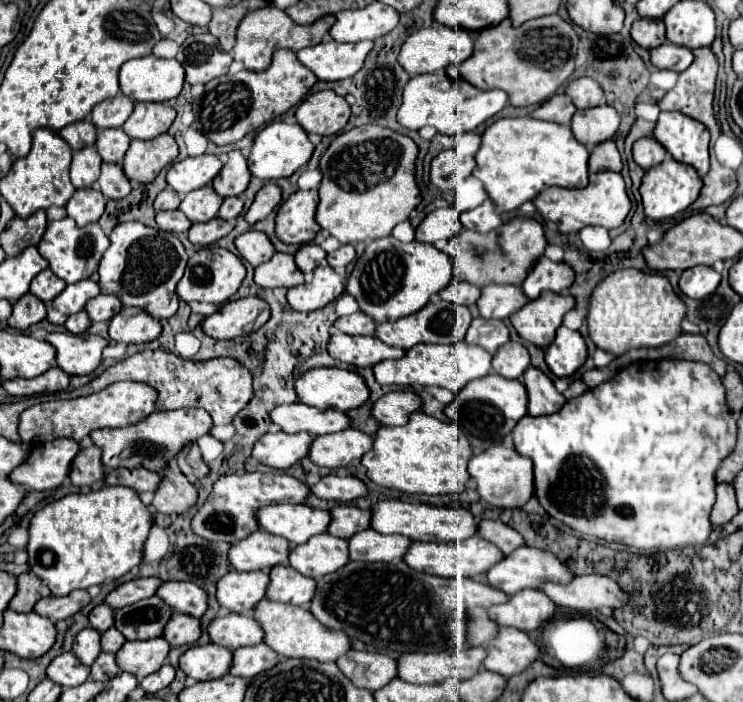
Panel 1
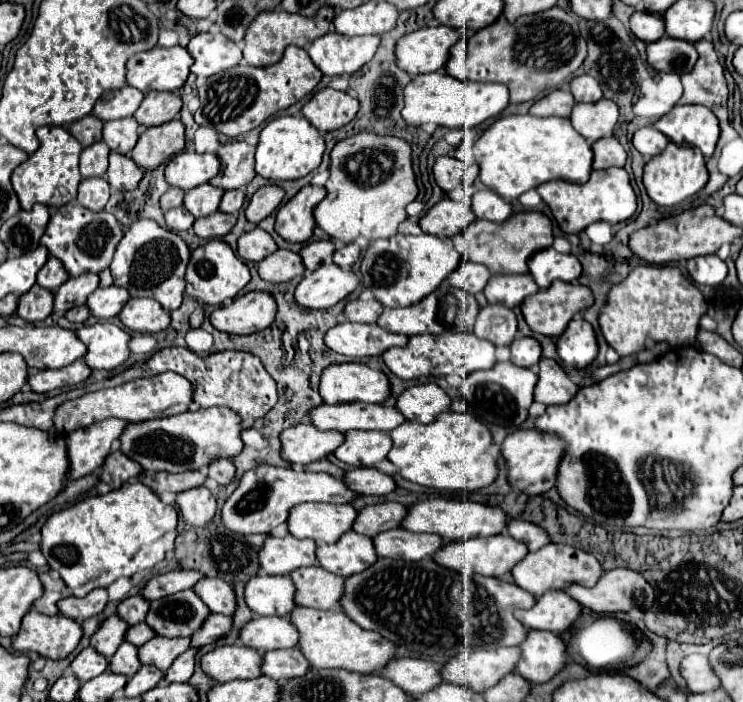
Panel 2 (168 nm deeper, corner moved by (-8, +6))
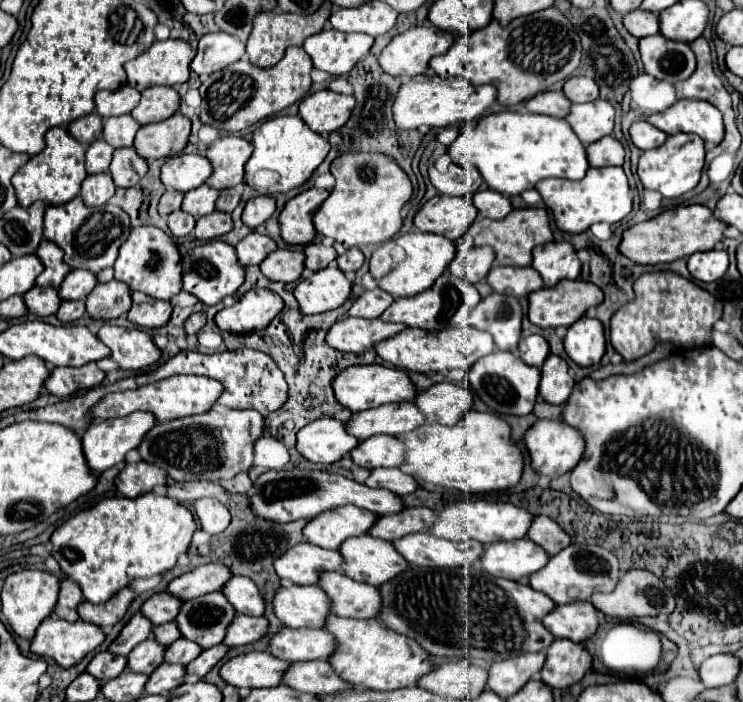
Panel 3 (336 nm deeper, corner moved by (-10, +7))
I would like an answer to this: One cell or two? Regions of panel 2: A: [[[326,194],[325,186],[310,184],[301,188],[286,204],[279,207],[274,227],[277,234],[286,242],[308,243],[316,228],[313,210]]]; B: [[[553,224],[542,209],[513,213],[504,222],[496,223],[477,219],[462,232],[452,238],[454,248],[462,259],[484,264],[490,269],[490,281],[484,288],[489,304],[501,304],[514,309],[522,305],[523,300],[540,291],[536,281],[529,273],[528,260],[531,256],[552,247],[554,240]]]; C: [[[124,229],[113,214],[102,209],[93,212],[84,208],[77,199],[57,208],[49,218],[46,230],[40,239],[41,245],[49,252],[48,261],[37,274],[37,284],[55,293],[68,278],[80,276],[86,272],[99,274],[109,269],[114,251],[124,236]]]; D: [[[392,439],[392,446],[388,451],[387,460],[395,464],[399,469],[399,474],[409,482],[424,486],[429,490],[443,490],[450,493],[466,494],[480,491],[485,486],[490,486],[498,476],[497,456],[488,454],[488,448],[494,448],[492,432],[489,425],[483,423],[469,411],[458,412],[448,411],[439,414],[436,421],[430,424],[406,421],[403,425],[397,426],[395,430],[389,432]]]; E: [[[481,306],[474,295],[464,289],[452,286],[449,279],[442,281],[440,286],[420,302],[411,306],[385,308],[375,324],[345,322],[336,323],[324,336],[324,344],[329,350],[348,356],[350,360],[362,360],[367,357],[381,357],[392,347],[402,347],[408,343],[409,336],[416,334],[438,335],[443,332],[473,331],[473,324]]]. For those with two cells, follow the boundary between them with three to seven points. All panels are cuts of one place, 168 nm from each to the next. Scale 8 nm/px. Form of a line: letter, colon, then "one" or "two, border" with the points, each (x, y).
A: one
B: two, border (528, 273), (495, 273), (493, 275)
C: two, border (49, 255), (55, 256), (61, 262), (70, 277)
D: one
E: two, border (376, 323), (389, 331), (404, 333), (408, 336)

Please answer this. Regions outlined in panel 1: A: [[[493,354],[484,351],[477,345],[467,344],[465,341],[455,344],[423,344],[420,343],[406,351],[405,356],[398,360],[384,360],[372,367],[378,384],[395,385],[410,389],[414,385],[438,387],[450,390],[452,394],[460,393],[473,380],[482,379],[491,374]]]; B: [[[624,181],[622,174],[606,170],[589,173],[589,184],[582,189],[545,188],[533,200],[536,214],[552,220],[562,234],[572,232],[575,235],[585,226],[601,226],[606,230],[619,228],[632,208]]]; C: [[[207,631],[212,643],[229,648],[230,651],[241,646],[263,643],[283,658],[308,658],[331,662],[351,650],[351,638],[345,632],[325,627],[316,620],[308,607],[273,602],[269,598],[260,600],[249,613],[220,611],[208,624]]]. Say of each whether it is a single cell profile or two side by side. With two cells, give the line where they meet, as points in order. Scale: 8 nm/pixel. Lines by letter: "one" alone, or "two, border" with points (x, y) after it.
A: one
B: one
C: two, border (250, 612), (261, 627), (263, 642)

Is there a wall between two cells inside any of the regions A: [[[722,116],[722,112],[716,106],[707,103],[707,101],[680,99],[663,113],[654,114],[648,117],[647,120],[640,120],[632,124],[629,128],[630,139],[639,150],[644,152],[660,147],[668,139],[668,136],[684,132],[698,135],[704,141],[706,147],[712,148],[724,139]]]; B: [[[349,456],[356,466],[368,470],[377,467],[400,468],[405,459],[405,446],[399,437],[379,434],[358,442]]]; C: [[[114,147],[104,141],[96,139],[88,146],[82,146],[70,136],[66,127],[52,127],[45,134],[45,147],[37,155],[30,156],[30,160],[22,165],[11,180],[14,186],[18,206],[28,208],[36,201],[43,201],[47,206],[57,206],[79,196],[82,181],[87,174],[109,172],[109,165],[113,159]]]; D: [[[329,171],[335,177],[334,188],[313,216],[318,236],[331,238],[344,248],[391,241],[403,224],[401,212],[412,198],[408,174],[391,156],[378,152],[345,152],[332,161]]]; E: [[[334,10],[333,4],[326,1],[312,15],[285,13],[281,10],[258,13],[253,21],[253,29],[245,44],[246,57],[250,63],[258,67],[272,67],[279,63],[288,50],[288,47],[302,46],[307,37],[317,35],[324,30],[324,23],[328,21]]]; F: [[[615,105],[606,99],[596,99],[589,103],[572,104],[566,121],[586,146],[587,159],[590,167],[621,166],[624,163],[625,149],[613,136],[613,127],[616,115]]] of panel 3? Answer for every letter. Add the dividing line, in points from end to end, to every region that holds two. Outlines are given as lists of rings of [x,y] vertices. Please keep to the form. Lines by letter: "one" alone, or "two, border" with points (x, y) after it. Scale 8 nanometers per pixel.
A: two, border (646, 120), (658, 128), (669, 135)
B: one
C: two, border (85, 146), (84, 168), (87, 173)
D: one
E: one
F: two, border (612, 135), (602, 136), (586, 146)

